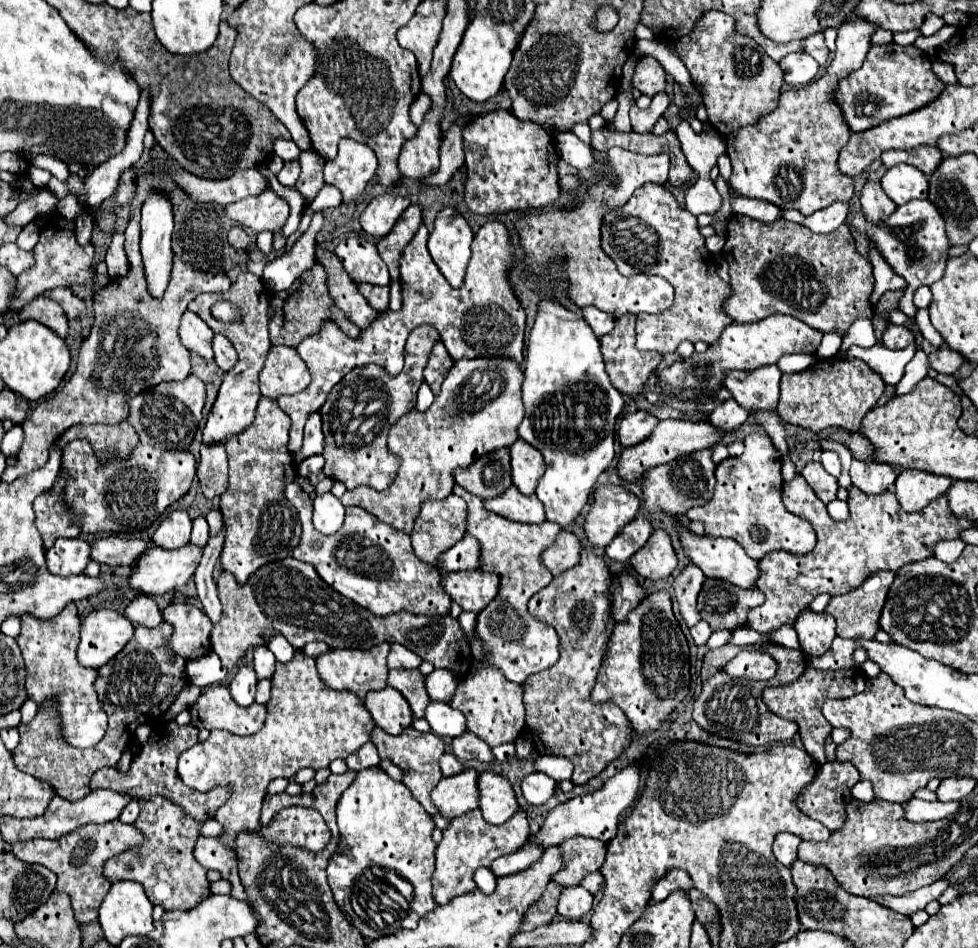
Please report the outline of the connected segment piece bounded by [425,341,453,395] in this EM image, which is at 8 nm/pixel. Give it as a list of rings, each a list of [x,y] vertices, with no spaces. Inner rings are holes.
[[[437,341],[433,345],[433,351],[431,351],[431,357],[429,357],[429,363],[425,367],[425,383],[431,387],[431,391],[437,395],[439,389],[441,389],[441,383],[447,375],[447,371],[453,367],[453,361],[447,353],[447,349],[443,347],[441,341]]]

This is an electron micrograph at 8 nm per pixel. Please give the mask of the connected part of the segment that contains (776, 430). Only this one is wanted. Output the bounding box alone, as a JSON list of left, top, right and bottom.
[751,411,787,457]

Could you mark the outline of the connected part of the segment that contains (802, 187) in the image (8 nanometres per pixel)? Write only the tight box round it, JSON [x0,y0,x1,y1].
[725,19,877,215]

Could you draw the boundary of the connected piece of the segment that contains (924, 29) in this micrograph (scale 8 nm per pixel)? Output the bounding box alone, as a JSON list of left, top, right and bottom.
[919,15,945,35]

